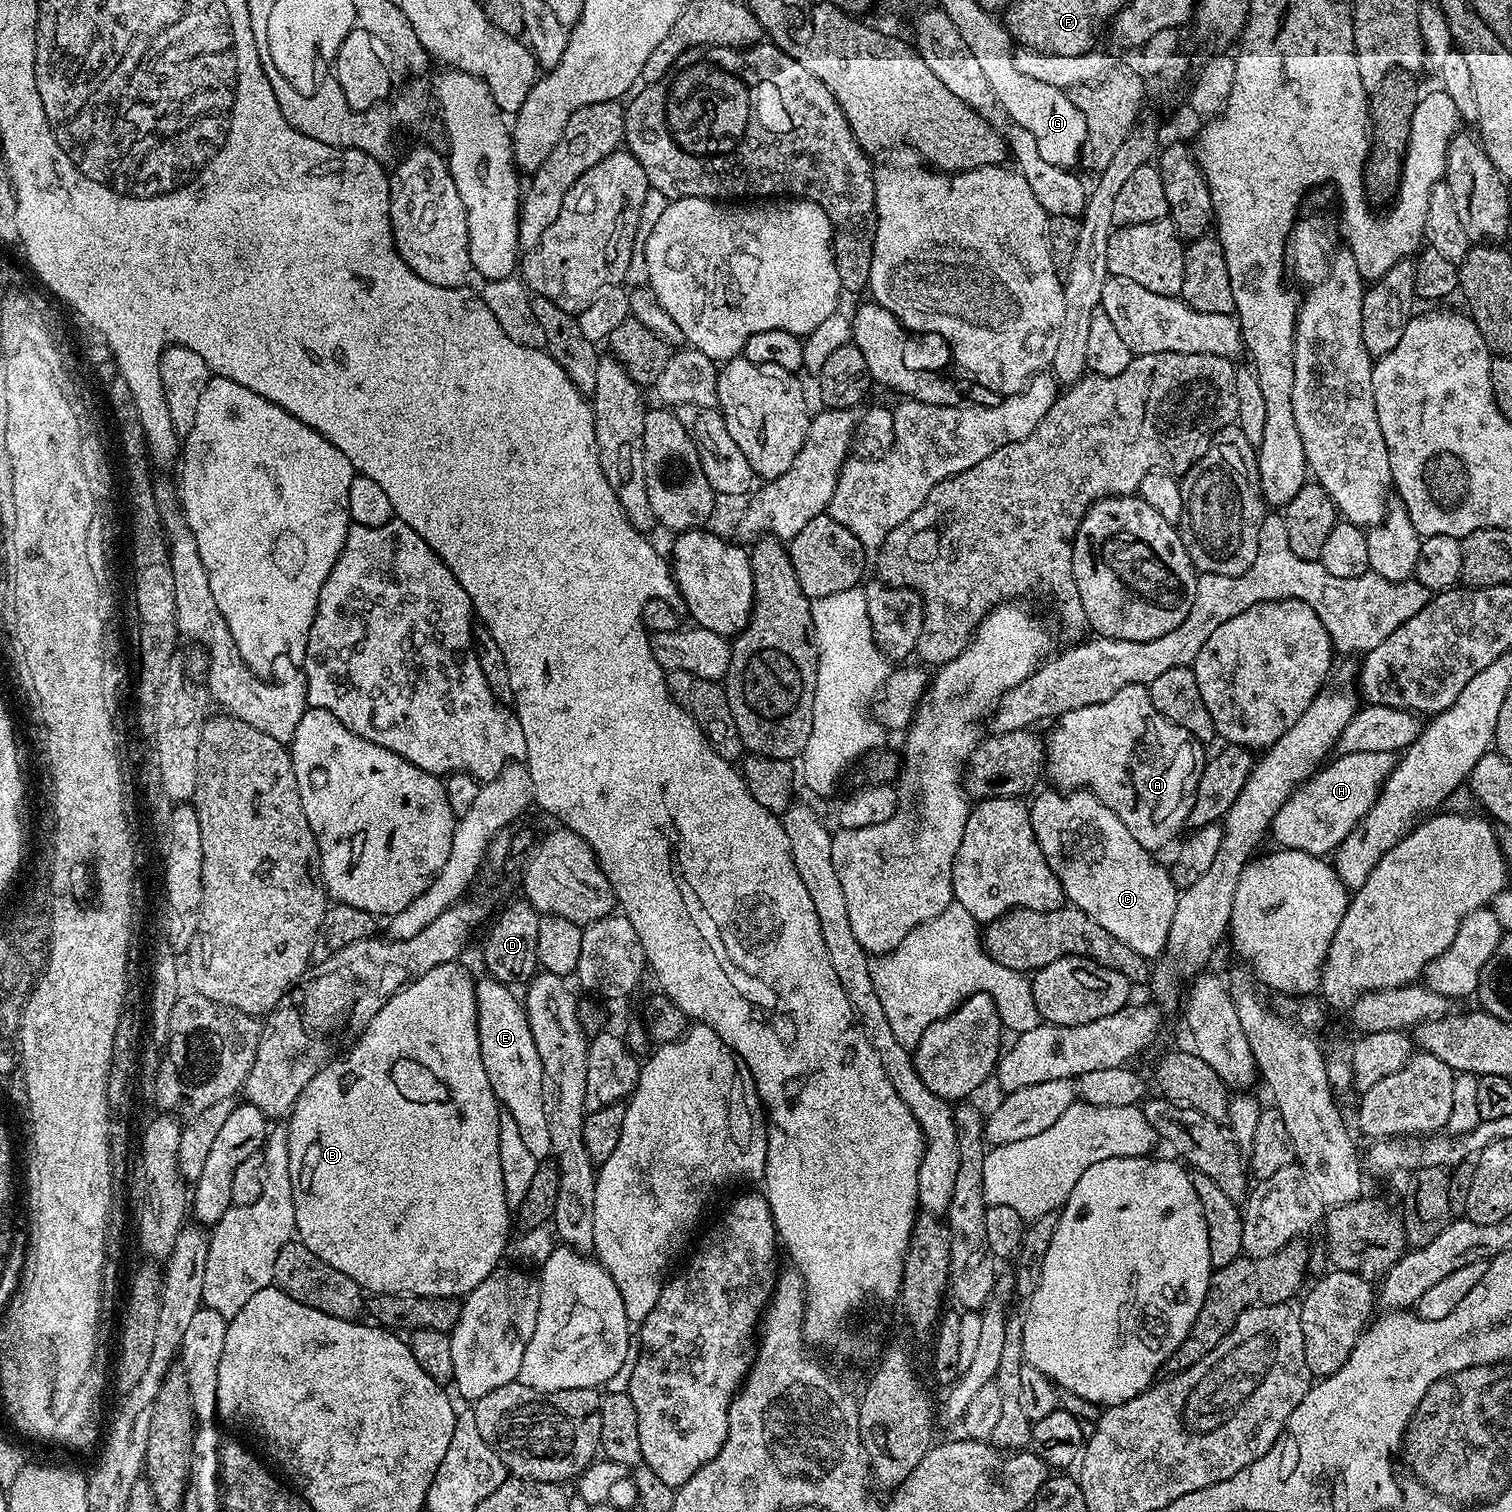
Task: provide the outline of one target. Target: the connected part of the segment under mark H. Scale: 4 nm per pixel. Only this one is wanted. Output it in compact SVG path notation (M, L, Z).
M1344 752L1338 756L1325 763L1315 774L1309 775L1278 810L1276 819L1272 822L1270 836L1277 840L1280 848L1302 850L1306 854L1323 857L1335 853L1336 847L1360 826L1364 815L1372 809L1374 802L1380 797L1380 789L1384 787L1388 775L1396 769L1398 763L1397 753L1394 752Z

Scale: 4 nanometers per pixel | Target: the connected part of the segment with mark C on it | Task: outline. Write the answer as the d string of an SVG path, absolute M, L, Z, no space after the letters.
M1087 790L1051 791L1037 791L1031 797L1028 814L1036 841L1040 843L1050 870L1062 886L1065 901L1094 918L1102 930L1114 934L1118 942L1126 942L1138 950L1138 954L1145 958L1159 957L1167 946L1167 934L1174 919L1178 895L1171 871L1163 868L1152 857L1155 855L1136 841L1134 834L1122 826L1122 818L1118 818L1118 814L1107 808L1095 794Z

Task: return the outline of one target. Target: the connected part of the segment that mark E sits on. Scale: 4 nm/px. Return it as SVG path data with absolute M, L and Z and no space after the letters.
M491 978L476 980L476 1017L478 1018L478 1038L482 1066L486 1066L486 1078L490 1078L490 1086L494 1090L497 1101L503 1111L518 1122L518 1130L522 1133L522 1142L526 1150L534 1154L537 1160L543 1161L552 1156L550 1146L550 1122L544 1109L544 1087L542 1086L542 1058L538 1058L538 1046L534 1046L534 1034L530 1034L530 1022L524 1012L524 1006L519 995L515 996L513 989L507 984Z

